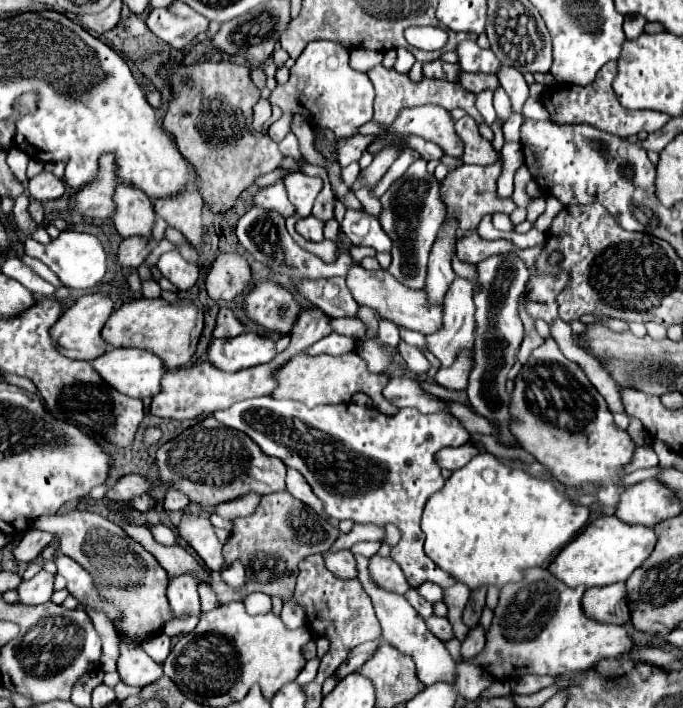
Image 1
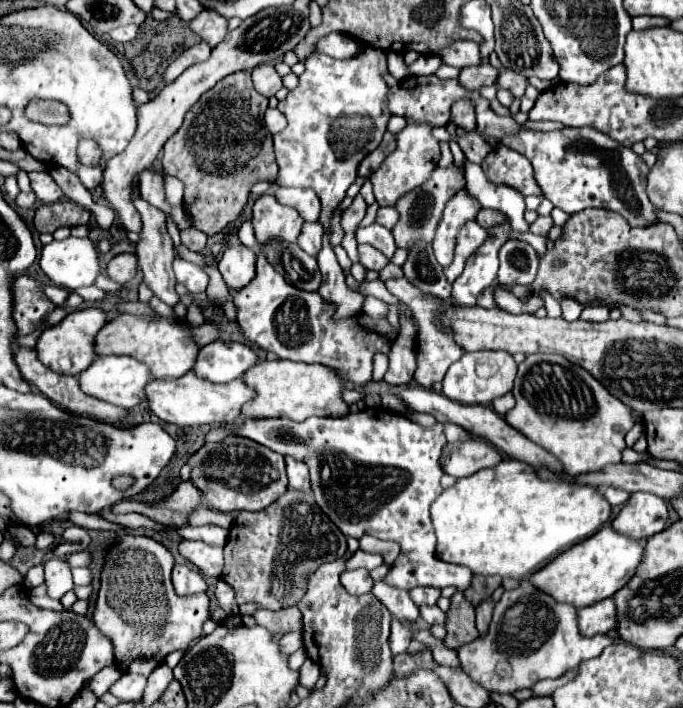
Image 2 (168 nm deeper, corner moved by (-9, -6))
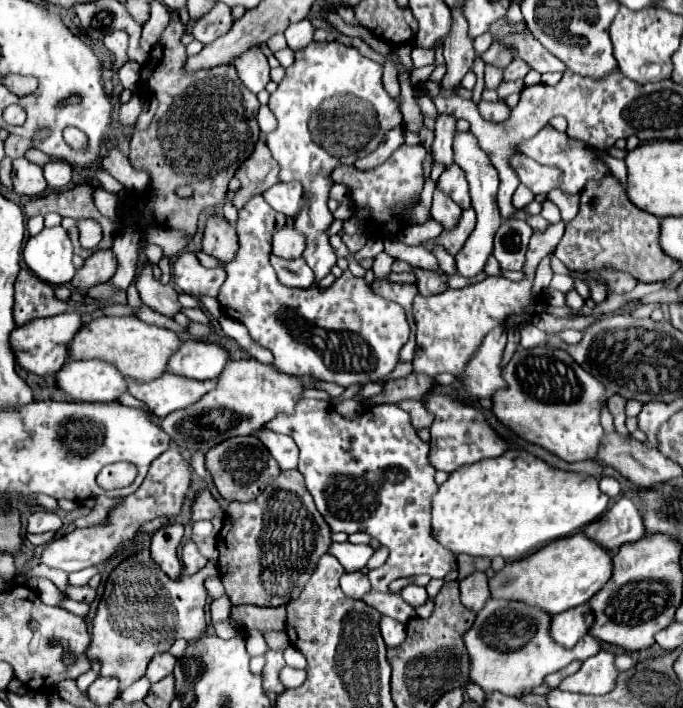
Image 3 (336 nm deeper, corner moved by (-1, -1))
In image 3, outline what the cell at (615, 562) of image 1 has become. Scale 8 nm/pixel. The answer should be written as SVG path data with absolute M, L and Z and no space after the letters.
M578 532L574 536L550 542L524 560L506 564L504 570L490 580L490 592L492 596L502 596L506 600L538 604L540 608L546 608L546 612L558 614L588 602L598 590L602 590L612 576L612 558L612 550L604 548L596 540L590 540L584 532Z

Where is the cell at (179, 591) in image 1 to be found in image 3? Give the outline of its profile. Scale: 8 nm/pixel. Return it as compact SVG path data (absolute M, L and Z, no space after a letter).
M168 524L160 528L150 540L150 552L154 560L172 580L178 580L182 576L182 564L176 552L182 540L182 534L184 534L182 524Z

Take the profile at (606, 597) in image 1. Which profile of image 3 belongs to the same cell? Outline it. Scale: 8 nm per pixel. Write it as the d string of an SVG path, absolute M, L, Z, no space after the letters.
M580 604L576 608L564 610L562 614L552 616L550 632L558 644L572 648L584 634L588 634L594 620L594 612L590 604Z

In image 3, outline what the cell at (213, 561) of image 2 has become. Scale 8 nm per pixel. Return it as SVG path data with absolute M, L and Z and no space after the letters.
M188 540L182 546L182 564L184 564L184 574L196 574L208 564L208 558L200 554L198 546L192 540Z

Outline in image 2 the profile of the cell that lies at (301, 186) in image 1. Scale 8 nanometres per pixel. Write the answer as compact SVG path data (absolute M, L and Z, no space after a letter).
M276 189L274 197L282 205L290 205L300 213L304 221L318 221L320 215L320 199L312 189Z

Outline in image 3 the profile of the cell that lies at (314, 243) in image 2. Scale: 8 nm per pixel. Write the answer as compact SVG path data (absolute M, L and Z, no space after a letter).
M284 226L282 230L278 230L274 234L272 254L280 256L280 258L286 258L286 260L298 258L298 256L302 256L304 248L306 248L306 238L294 226Z

